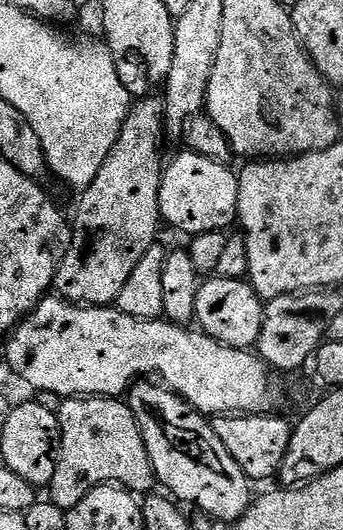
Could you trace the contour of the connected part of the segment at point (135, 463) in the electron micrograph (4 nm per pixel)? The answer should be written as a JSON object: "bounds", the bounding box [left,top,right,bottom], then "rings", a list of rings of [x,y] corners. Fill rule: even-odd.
{"bounds":[49,396,153,510],"rings":[[[92,396],[90,398],[67,398],[58,405],[59,418],[59,454],[57,470],[53,474],[49,485],[49,499],[58,508],[69,510],[85,498],[85,494],[98,484],[118,484],[136,494],[147,494],[152,491],[153,473],[149,454],[145,450],[143,435],[135,415],[131,412],[130,404],[119,398],[104,398]]]}

